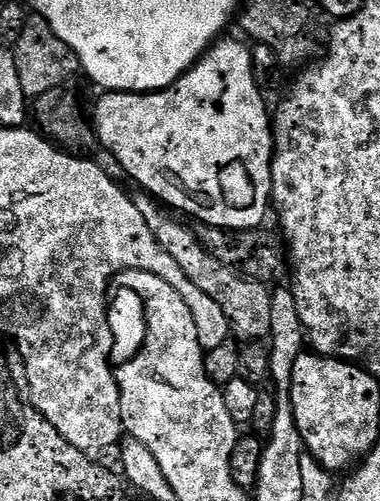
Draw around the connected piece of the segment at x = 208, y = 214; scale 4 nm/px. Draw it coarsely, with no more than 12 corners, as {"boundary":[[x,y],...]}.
{"boundary":[[251,47],[106,92],[101,149],[199,223],[257,230],[274,128]]}

